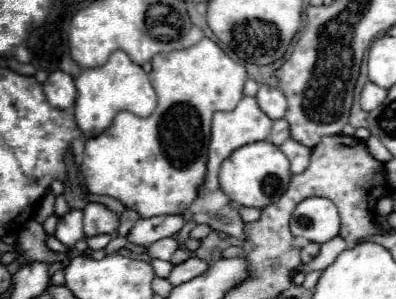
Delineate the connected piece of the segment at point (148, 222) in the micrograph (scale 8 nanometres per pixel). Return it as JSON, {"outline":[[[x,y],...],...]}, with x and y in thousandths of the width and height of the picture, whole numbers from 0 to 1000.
{"outline":[[[399,719],[384,732],[348,732],[318,799],[338,819],[384,819],[414,793],[444,786],[460,766],[460,753],[460,719]]]}

